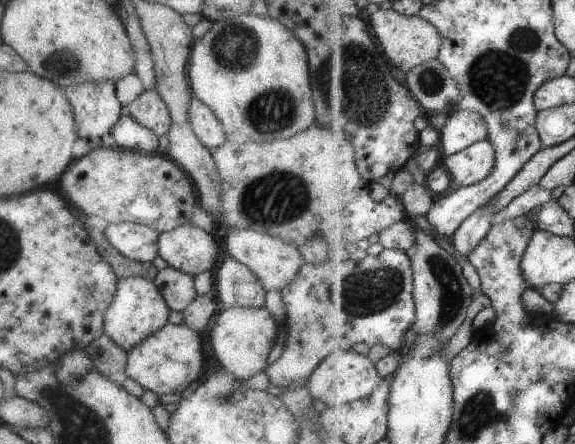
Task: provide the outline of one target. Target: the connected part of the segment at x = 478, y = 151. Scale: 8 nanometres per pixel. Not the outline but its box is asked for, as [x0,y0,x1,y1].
[444,140,496,187]

